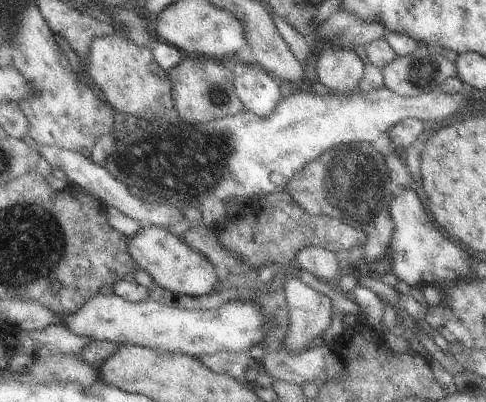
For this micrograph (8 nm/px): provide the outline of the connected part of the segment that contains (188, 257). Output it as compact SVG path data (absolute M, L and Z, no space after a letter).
M141 227L130 239L129 253L148 272L155 286L160 285L176 294L200 296L212 293L212 286L219 281L213 264L166 227Z

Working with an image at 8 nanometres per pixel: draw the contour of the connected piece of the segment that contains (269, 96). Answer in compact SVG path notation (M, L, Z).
M234 61L232 66L236 94L245 108L261 117L270 114L283 99L278 82L246 61Z

